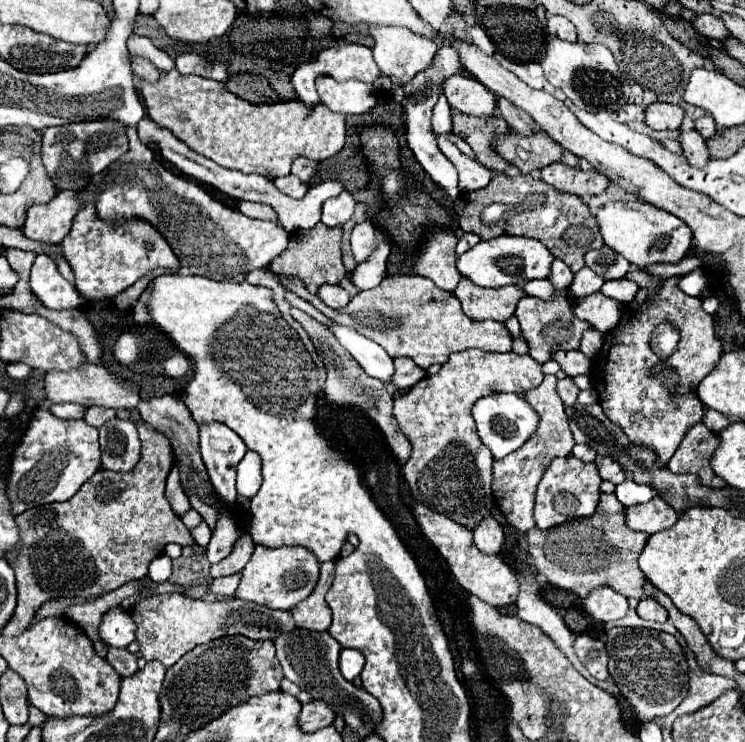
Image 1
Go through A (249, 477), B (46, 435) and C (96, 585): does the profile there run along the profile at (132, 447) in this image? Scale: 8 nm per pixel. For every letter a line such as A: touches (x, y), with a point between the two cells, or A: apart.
A: apart
B: touches (99, 448)
C: touches (138, 459)

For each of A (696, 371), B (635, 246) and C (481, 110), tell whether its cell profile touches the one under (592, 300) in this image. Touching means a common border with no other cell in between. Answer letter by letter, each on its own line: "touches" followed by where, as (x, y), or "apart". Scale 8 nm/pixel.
A: touches (617, 322)
B: apart
C: apart

